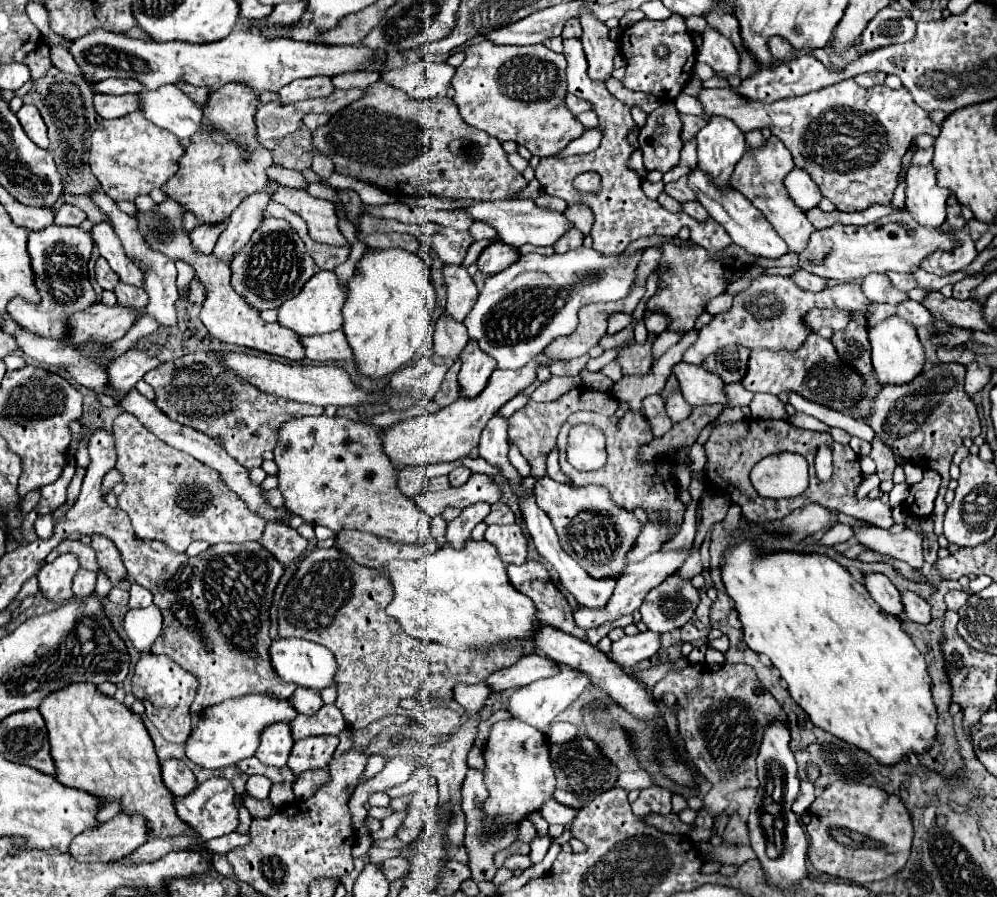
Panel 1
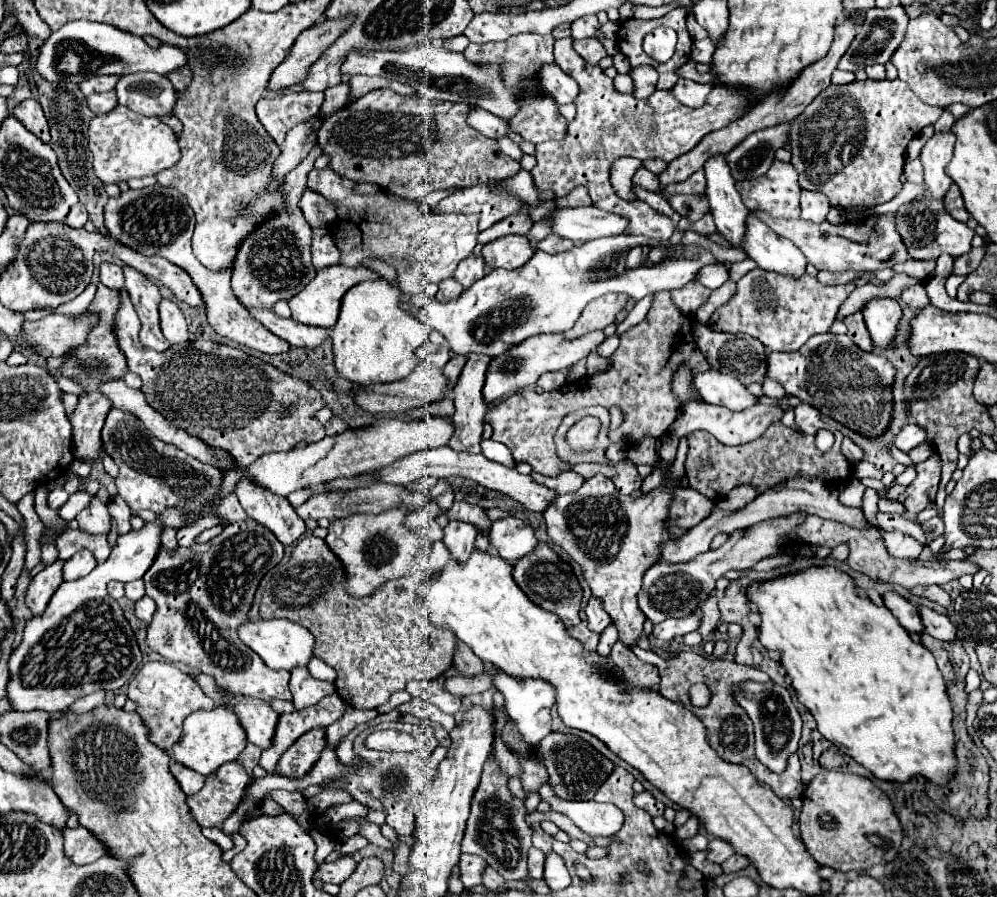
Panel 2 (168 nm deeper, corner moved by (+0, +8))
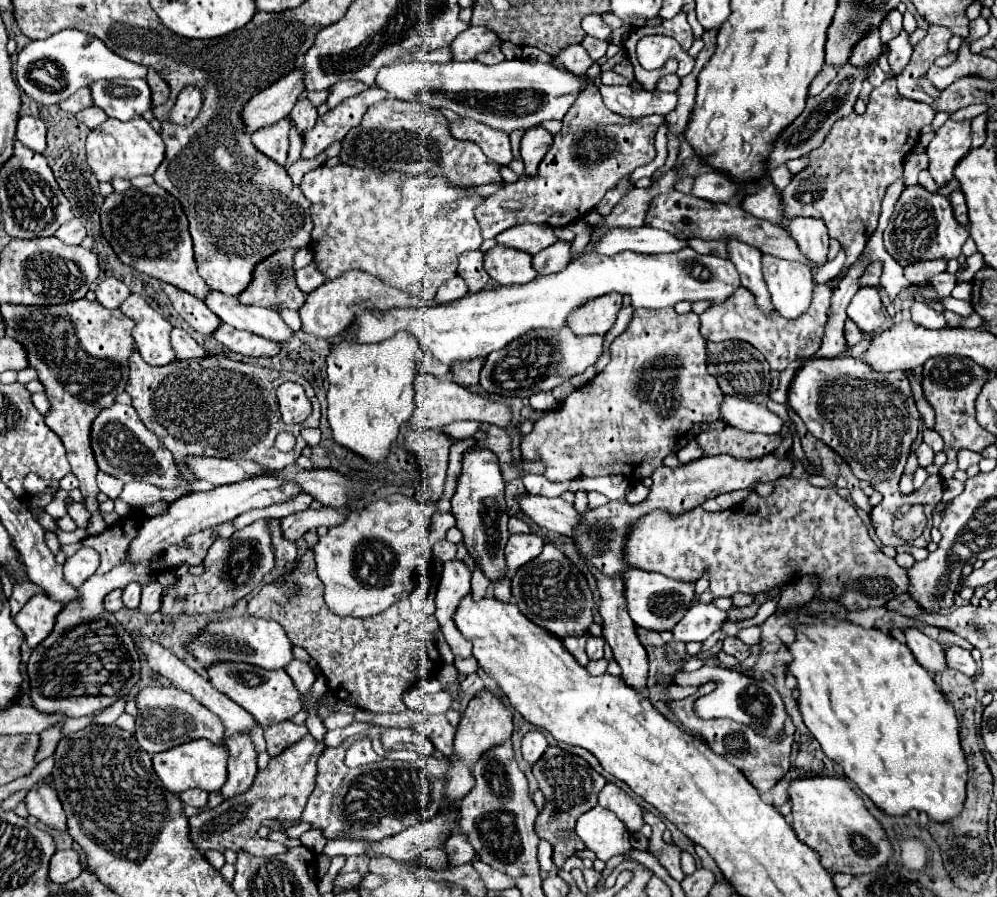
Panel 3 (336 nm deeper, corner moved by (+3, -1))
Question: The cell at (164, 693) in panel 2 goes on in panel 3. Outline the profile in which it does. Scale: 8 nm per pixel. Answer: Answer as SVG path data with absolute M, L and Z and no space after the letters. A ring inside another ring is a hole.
M144 687L136 695L138 703L138 717L136 717L136 739L140 747L154 755L160 751L168 751L176 745L184 745L194 739L208 739L214 745L224 745L226 729L218 715L198 703L186 691L176 687Z

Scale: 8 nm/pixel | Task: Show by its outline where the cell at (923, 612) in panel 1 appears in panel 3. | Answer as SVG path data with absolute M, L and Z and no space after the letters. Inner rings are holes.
M948 647L946 649L946 659L948 659L948 665L968 677L972 677L976 673L976 661L972 659L970 651L966 649L960 649L960 647Z

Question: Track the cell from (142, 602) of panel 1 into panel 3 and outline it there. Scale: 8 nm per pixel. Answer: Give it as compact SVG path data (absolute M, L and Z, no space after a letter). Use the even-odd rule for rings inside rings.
M128 583L122 591L122 601L128 609L138 609L138 605L140 605L140 583Z

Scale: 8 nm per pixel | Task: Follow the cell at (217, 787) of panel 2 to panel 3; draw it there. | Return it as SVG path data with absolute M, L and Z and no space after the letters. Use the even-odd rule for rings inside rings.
M250 733L230 735L226 747L228 747L228 781L220 791L224 799L238 795L240 791L246 791L258 773L256 765L258 753L254 749Z

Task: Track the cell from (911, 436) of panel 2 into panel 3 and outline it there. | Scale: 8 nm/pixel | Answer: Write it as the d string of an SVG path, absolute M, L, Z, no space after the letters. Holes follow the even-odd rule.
M920 443L916 455L918 455L918 463L920 463L922 467L928 467L928 465L934 463L934 455L936 455L936 453L934 453L926 443Z

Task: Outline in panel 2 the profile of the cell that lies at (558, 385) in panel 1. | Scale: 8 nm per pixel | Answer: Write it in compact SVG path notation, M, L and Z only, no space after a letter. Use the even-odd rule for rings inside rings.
M689 282L689 284L685 284L683 288L671 290L671 300L673 300L673 304L675 304L685 316L693 316L695 310L707 302L709 294L711 294L709 288L697 284L697 282Z

